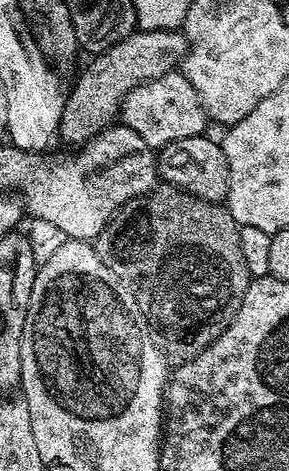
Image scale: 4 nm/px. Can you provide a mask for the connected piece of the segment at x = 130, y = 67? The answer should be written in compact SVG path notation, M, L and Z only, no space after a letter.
M152 29L150 31L136 30L116 46L99 51L98 56L83 72L75 84L74 89L69 89L66 96L66 104L62 107L62 120L58 123L57 135L62 136L66 144L81 146L87 144L92 138L96 138L105 128L111 127L119 119L122 111L123 101L136 86L148 83L150 80L158 79L162 75L175 71L186 58L190 51L190 41L186 38L185 31L171 29Z

